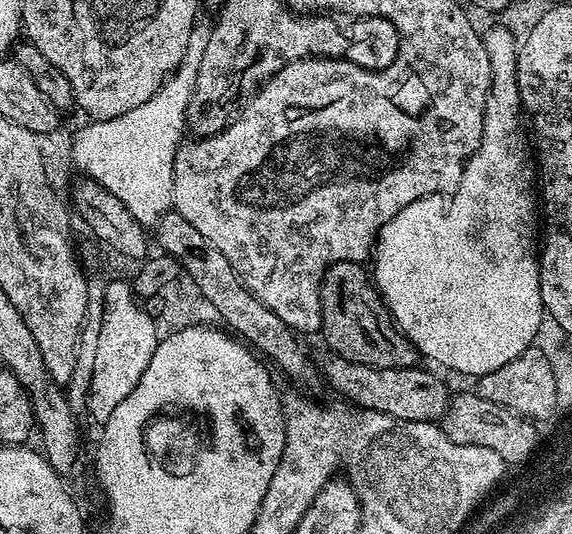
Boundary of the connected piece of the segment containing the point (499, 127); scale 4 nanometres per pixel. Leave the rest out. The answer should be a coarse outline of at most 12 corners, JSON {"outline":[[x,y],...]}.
{"outline":[[482,35],[484,136],[458,189],[378,232],[421,356],[479,377],[546,312],[518,39]]}

